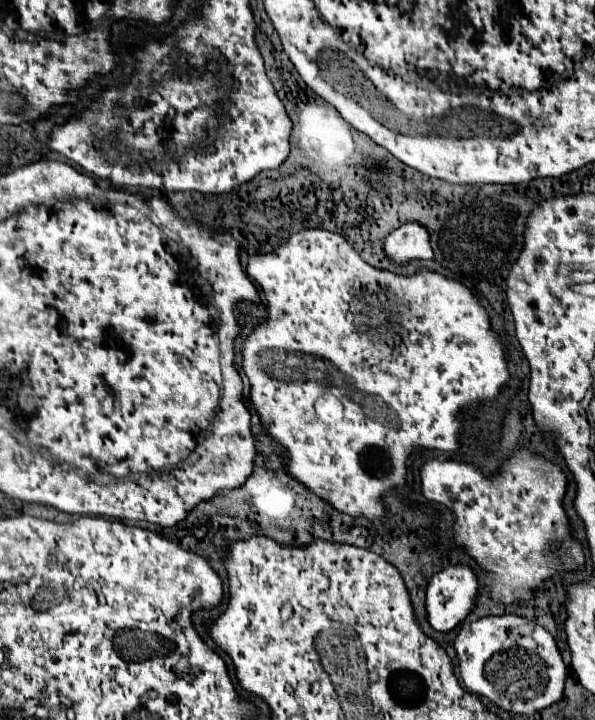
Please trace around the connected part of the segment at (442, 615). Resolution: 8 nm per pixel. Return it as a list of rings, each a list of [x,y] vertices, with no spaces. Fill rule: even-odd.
[[[450,564],[444,570],[436,572],[430,582],[428,582],[428,590],[426,590],[426,610],[428,610],[428,622],[432,628],[440,630],[440,632],[448,632],[454,626],[458,626],[476,606],[476,598],[478,598],[478,576],[474,574],[474,570],[468,564]]]

